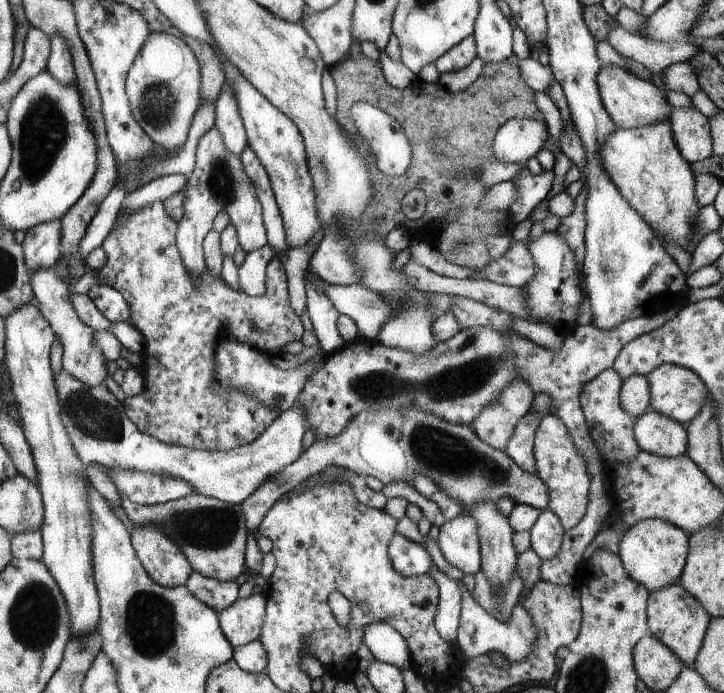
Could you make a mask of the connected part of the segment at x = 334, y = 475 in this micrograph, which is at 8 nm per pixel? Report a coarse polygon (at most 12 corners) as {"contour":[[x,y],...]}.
{"contour":[[329,466],[293,486],[281,498],[289,500],[315,486],[345,480],[359,504],[383,510],[389,500],[371,490],[365,478],[341,466]]}

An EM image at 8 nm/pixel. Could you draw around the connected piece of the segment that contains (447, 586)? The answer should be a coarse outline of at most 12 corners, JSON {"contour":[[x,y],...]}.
{"contour":[[437,568],[439,598],[433,624],[447,642],[457,642],[461,590]]}

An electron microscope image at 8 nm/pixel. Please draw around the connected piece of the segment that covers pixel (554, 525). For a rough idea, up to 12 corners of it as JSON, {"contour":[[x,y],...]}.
{"contour":[[541,510],[529,528],[531,550],[549,560],[563,540],[563,526]]}

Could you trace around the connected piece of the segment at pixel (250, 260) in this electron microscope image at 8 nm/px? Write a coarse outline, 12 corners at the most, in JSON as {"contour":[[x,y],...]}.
{"contour":[[265,244],[237,266],[239,292],[265,294],[267,264],[275,252]]}

